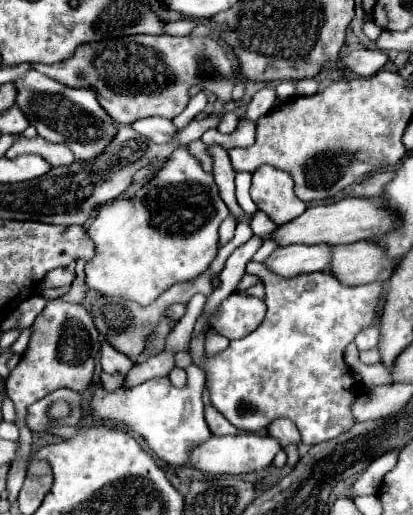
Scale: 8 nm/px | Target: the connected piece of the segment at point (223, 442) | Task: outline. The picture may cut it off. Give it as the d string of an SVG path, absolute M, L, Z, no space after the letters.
M242 432L236 436L212 436L208 442L202 442L200 446L194 446L188 456L188 466L192 470L204 472L204 474L246 474L260 468L268 468L272 464L272 458L280 450L280 444L272 436L260 436L252 432Z

